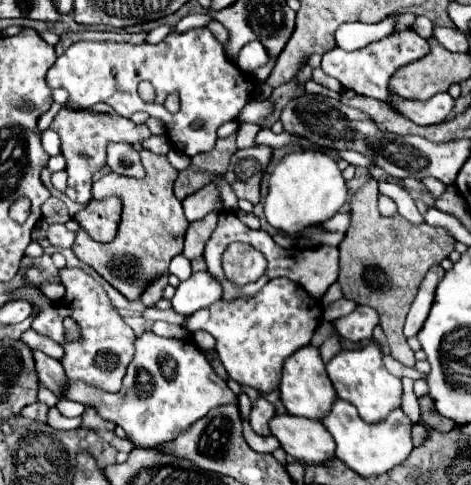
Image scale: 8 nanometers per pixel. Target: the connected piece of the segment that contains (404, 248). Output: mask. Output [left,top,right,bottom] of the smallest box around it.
[339,178,455,366]

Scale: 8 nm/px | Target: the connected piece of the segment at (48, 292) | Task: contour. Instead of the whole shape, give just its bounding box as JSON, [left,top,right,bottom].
[39,282,65,302]

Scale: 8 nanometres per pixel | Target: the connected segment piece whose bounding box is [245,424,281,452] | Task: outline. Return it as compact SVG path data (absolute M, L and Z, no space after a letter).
M247 424L245 426L245 438L247 438L247 442L255 448L255 452L275 452L277 448L281 448L281 444L279 444L279 440L275 440L275 436L257 436L253 430L251 430L251 426Z

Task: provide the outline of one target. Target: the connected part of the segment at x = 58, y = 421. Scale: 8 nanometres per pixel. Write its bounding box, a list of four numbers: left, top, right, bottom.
[47,408,81,428]

